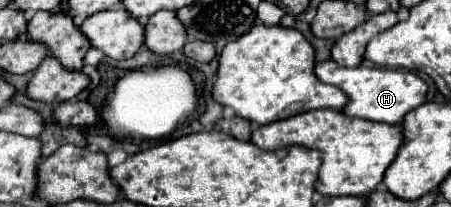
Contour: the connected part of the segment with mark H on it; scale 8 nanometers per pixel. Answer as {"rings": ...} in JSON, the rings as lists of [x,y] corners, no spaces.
{"rings":[[[321,61],[315,65],[315,75],[329,85],[339,87],[347,93],[349,103],[343,109],[349,117],[359,117],[367,121],[401,123],[403,117],[415,107],[423,105],[427,99],[427,83],[413,71],[393,71],[377,67],[345,67],[335,61]]]}

